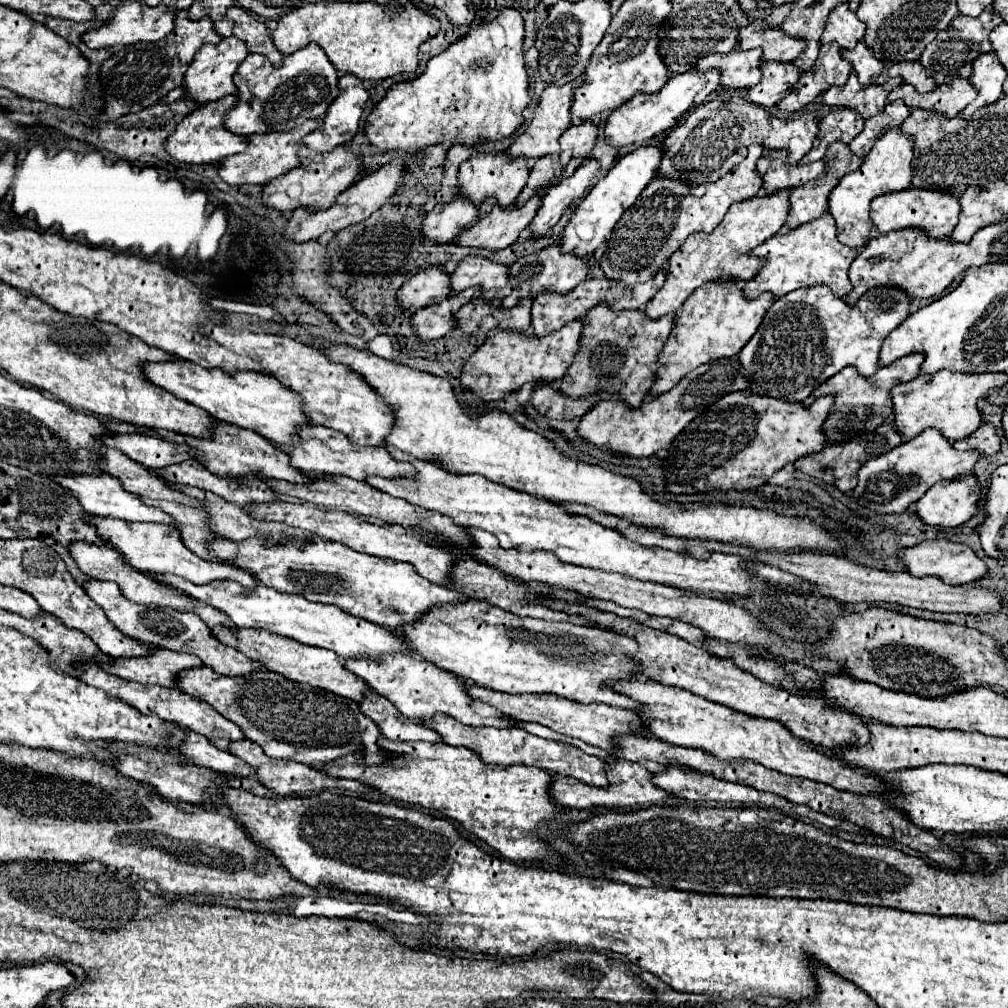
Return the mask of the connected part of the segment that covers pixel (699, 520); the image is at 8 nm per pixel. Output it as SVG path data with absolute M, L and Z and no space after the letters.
M263 322L263 330L269 334L287 336L299 340L301 344L319 348L327 360L349 366L353 372L359 372L375 392L383 396L383 402L395 412L395 424L387 442L395 448L413 454L423 460L431 460L441 468L455 474L481 474L491 482L503 484L507 488L527 492L537 498L549 500L565 500L577 502L585 506L593 506L603 512L615 512L615 516L643 524L663 528L667 534L685 536L685 538L701 538L701 540L721 540L731 544L747 544L757 550L785 550L785 552L839 552L837 538L829 536L823 528L813 524L809 518L787 518L779 516L771 510L757 508L739 508L739 506L697 506L689 512L675 512L667 504L653 502L649 494L645 494L637 480L613 474L601 466L575 462L559 454L549 440L541 434L521 428L511 416L501 410L491 410L483 416L473 418L463 412L451 384L429 372L421 372L403 364L395 364L391 360L383 360L367 350L357 350L347 344L331 342L315 338L303 328L287 322Z

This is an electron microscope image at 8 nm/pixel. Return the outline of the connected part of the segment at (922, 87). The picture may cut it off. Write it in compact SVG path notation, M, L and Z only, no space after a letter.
M897 62L891 64L889 68L884 68L880 76L875 80L875 84L883 85L889 76L901 76L905 84L911 84L919 94L931 92L935 88L933 78L927 76L925 68L919 62Z

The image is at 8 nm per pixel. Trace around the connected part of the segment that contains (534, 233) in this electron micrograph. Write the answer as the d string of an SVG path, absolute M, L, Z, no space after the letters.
M587 158L571 178L561 180L545 190L543 204L529 224L531 238L547 236L547 232L561 220L565 210L569 210L575 204L575 200L579 200L587 192L587 186L597 174L597 170L599 170L599 162Z

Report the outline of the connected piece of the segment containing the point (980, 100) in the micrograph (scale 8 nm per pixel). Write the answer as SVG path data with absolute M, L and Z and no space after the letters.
M995 52L979 56L975 60L973 76L971 76L971 84L977 90L977 98L963 108L961 116L967 118L975 110L997 102L1003 96L1003 82L1005 82L1005 78L1007 78L1007 72L1005 72L1003 64L999 64Z

